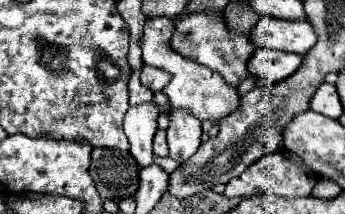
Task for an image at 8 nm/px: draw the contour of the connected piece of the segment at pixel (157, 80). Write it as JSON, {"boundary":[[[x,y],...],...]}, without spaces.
{"boundary":[[[142,66],[142,74],[140,74],[140,82],[150,88],[152,92],[160,92],[168,82],[170,82],[170,74],[166,74],[160,68],[152,68],[152,66]]]}

